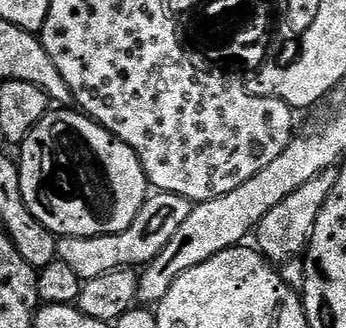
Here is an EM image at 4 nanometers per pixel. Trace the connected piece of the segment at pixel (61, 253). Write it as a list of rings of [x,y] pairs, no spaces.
[[[174,193],[149,194],[144,200],[142,209],[138,217],[122,233],[113,235],[95,235],[94,237],[74,237],[66,235],[57,238],[56,241],[56,258],[66,261],[74,273],[83,281],[102,277],[102,273],[114,273],[118,269],[140,269],[143,268],[166,245],[170,242],[170,237],[178,233],[178,229],[185,223],[186,217],[190,217],[194,204],[186,197],[178,197]]]

